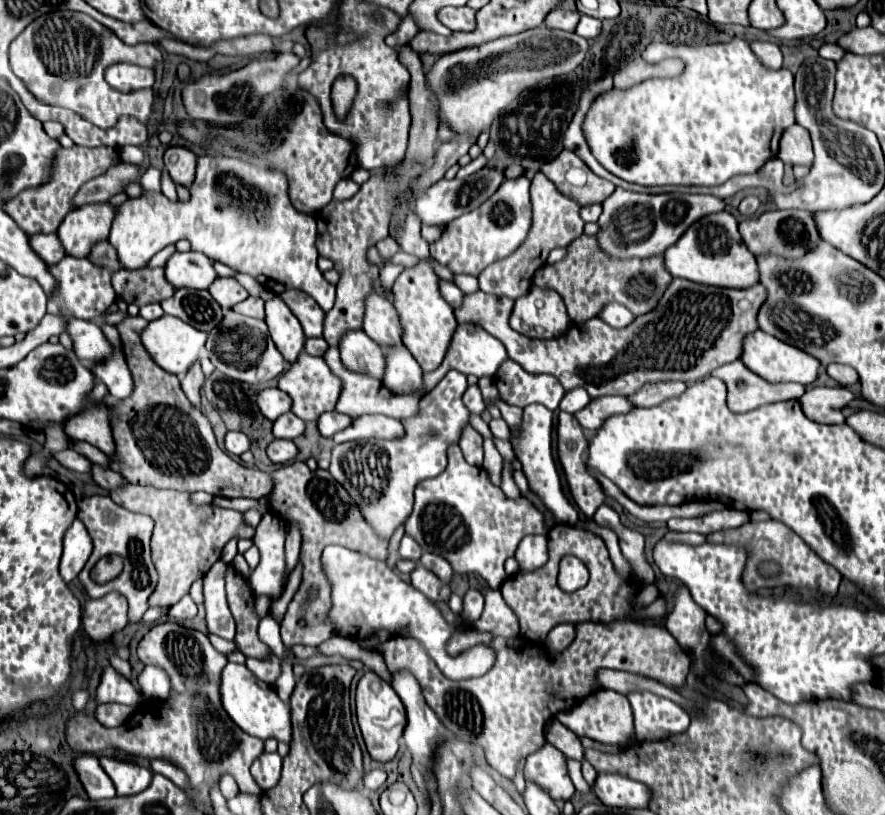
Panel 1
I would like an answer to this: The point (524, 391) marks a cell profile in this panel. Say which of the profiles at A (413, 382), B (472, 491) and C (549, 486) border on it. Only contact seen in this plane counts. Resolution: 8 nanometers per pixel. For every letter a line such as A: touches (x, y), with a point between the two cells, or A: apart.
A: apart
B: apart
C: touches (540, 403)

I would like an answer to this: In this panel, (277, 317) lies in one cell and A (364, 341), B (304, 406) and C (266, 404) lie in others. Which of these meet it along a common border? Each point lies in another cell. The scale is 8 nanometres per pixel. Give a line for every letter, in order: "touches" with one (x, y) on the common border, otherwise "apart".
A: apart
B: touches (296, 359)
C: apart

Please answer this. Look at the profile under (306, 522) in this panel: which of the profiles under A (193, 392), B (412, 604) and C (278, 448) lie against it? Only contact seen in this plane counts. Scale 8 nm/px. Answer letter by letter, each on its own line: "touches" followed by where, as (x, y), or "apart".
A: apart
B: touches (354, 550)
C: touches (286, 463)

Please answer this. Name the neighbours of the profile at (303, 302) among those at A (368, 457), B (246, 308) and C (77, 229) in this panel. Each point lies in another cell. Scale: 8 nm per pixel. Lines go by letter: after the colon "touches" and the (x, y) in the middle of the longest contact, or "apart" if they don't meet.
A: apart
B: apart
C: touches (305, 293)

